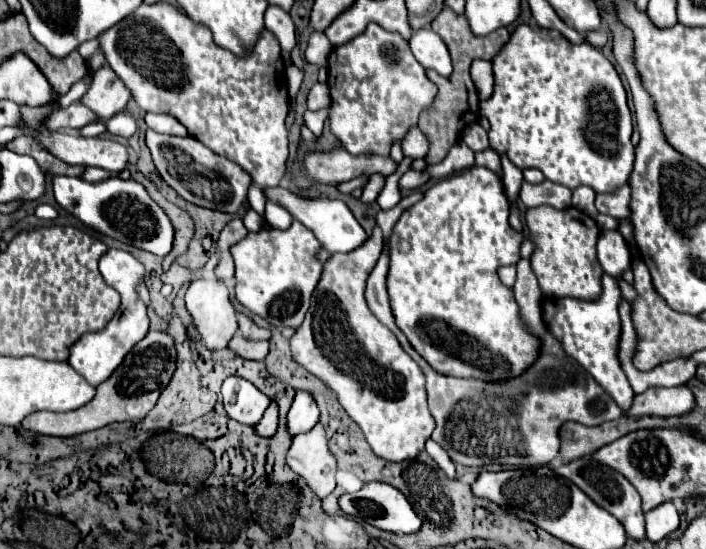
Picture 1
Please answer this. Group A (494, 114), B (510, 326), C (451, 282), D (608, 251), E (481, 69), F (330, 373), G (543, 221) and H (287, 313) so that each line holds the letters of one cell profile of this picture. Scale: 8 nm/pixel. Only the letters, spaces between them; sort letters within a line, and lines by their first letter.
A
B C
D
E
F
G
H

